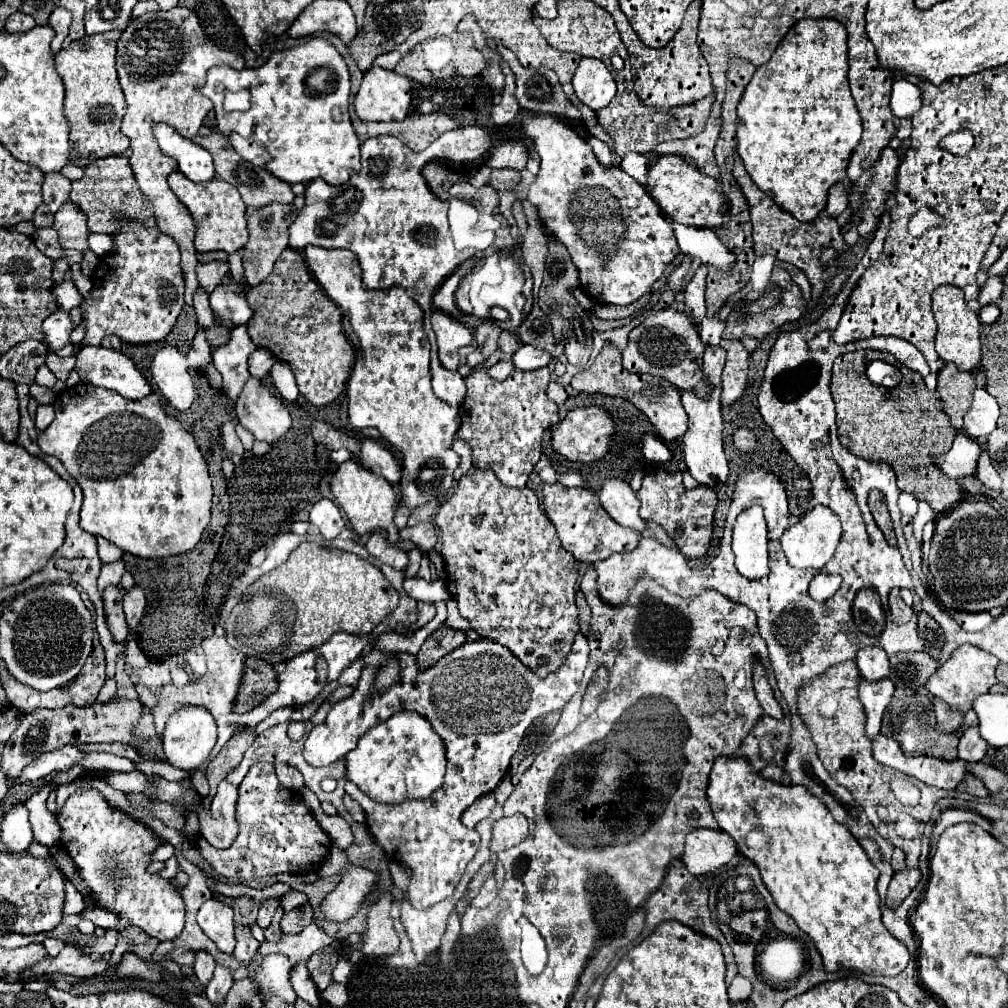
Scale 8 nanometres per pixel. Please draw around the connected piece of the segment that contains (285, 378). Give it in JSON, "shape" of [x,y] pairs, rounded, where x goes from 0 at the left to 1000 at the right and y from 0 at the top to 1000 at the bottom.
{"shape":[[[274,358],[270,368],[268,368],[268,372],[270,372],[270,378],[272,378],[274,386],[278,388],[278,392],[284,398],[294,398],[294,394],[296,394],[296,382],[294,382],[290,366],[282,358]]]}

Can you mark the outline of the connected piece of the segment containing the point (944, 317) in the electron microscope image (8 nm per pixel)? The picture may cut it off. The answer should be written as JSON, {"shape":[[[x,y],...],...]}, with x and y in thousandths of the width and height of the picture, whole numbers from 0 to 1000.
{"shape":[[[933,283],[925,291],[925,309],[931,320],[929,348],[937,358],[944,358],[950,368],[964,368],[972,364],[974,358],[974,338],[972,338],[972,316],[956,297],[956,289],[948,283]]]}

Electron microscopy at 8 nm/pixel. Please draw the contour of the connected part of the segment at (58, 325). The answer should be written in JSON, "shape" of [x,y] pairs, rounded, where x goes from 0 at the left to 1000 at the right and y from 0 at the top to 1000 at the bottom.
{"shape":[[[58,307],[54,313],[44,316],[42,320],[44,326],[44,340],[50,346],[62,346],[63,342],[69,340],[69,330],[73,326],[69,318],[69,311],[63,307]]]}

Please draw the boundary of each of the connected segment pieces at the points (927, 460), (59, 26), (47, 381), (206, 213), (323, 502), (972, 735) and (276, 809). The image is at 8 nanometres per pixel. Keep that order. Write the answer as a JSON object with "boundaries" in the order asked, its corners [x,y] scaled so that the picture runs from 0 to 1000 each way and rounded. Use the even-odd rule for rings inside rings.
{"boundaries":[[[[845,348],[827,358],[823,386],[829,400],[831,434],[841,447],[861,457],[879,457],[889,469],[891,485],[905,489],[911,497],[919,497],[929,509],[937,509],[952,497],[952,481],[929,467],[925,459],[925,451],[942,446],[948,426],[944,426],[940,412],[931,404],[931,390],[923,388],[909,368],[893,362],[879,348]],[[869,356],[879,356],[879,360],[893,366],[895,378],[891,384],[881,386],[861,376],[859,364]]],[[[56,7],[50,15],[50,27],[56,31],[56,37],[52,39],[52,51],[58,53],[62,49],[62,41],[67,37],[67,27],[69,27],[69,11],[63,7]]],[[[42,362],[42,364],[38,366],[38,372],[36,372],[34,378],[36,378],[38,382],[44,382],[44,384],[54,384],[56,374],[52,372],[52,368],[50,368],[46,362]]],[[[173,170],[167,174],[167,184],[173,189],[173,193],[187,205],[187,209],[192,213],[194,219],[194,249],[206,251],[206,249],[224,249],[234,251],[240,247],[246,239],[246,227],[244,227],[244,203],[236,191],[236,188],[220,178],[208,178],[202,182],[192,182],[187,176],[183,176],[179,170]]],[[[317,495],[308,505],[308,519],[315,523],[321,535],[331,535],[337,531],[337,527],[343,523],[337,505],[327,495]]],[[[960,721],[950,737],[950,753],[960,757],[970,757],[976,753],[980,745],[980,737],[972,731],[970,721]]],[[[254,757],[236,781],[234,813],[238,828],[228,842],[212,842],[196,830],[198,848],[224,872],[252,872],[274,866],[313,866],[325,848],[329,834],[313,816],[296,785],[280,781],[274,773],[270,757]]]]}

